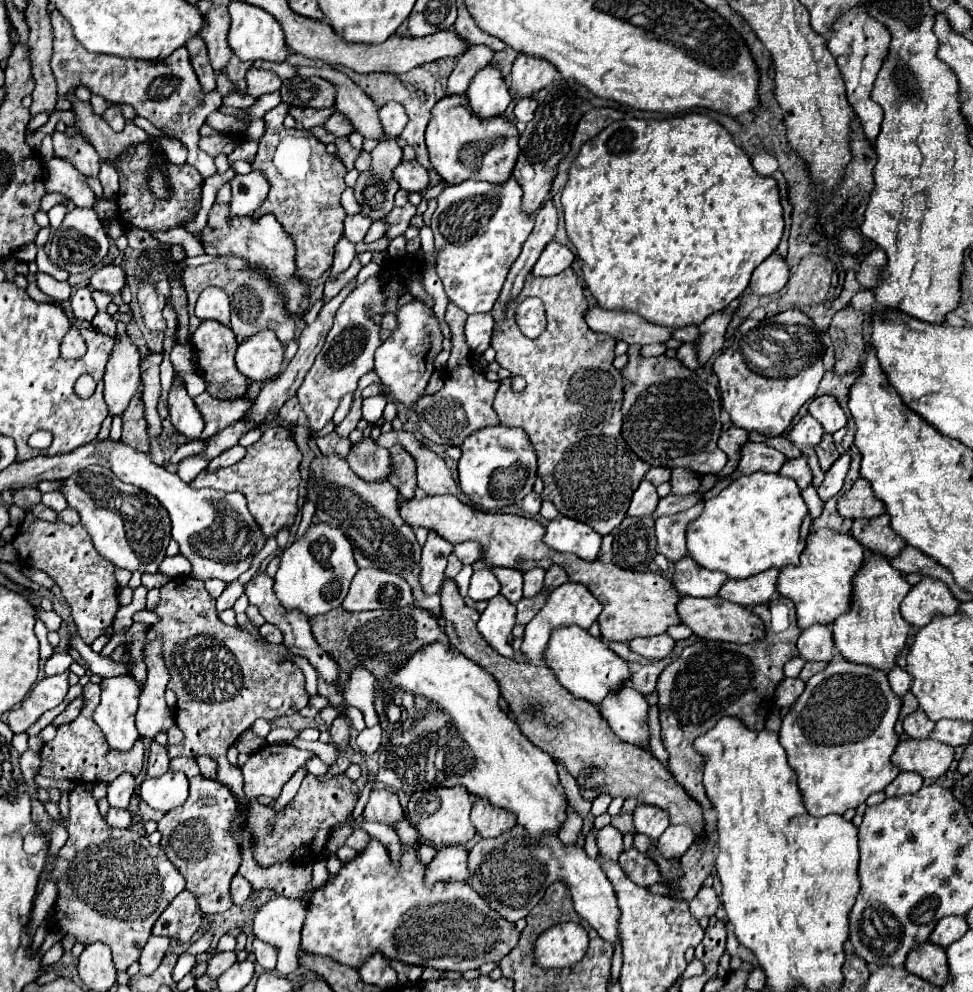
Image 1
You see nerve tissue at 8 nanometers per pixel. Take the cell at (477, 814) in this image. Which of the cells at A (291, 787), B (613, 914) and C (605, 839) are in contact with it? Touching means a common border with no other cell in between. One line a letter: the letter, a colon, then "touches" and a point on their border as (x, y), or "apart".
A: apart
B: touches (499, 835)
C: apart

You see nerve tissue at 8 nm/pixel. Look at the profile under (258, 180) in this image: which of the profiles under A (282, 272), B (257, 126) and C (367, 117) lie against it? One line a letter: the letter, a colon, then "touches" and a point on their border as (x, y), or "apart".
A: touches (235, 217)
B: apart
C: apart

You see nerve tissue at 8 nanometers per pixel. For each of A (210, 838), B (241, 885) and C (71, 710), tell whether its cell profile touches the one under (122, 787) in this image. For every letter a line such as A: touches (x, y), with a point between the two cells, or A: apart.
A: apart
B: apart
C: apart

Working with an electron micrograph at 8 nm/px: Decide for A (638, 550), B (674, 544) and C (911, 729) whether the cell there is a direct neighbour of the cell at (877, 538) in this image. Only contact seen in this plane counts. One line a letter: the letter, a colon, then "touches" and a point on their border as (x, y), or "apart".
A: apart
B: apart
C: apart

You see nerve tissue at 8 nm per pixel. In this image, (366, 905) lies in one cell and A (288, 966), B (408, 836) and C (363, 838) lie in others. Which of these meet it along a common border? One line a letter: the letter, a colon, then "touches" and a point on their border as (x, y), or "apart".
A: touches (303, 924)
B: touches (410, 846)
C: touches (367, 845)

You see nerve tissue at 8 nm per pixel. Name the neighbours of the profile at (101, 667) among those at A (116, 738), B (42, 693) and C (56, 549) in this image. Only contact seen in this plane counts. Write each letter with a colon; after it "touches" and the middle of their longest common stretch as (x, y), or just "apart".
A: touches (116, 675)
B: apart
C: touches (82, 638)

